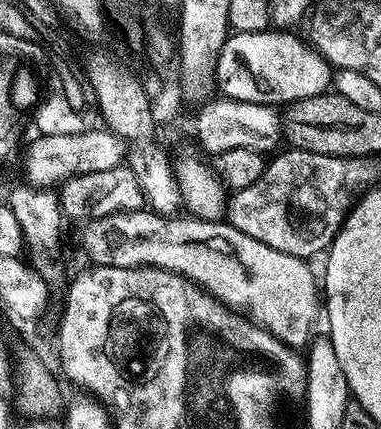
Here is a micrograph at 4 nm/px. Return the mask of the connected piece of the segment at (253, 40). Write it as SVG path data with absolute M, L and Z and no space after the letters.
M289 30L233 32L217 59L217 83L222 97L258 106L284 106L330 91L331 65L316 48Z

